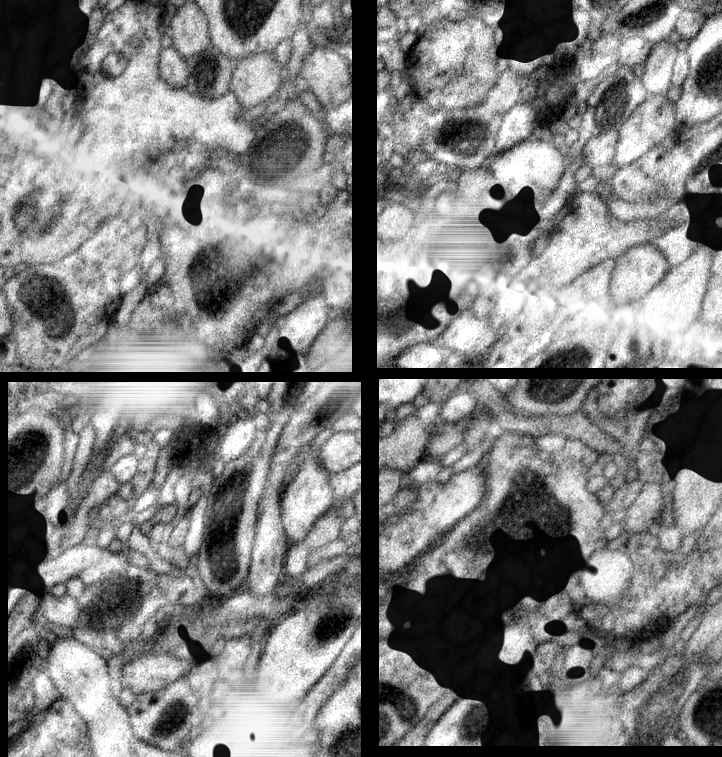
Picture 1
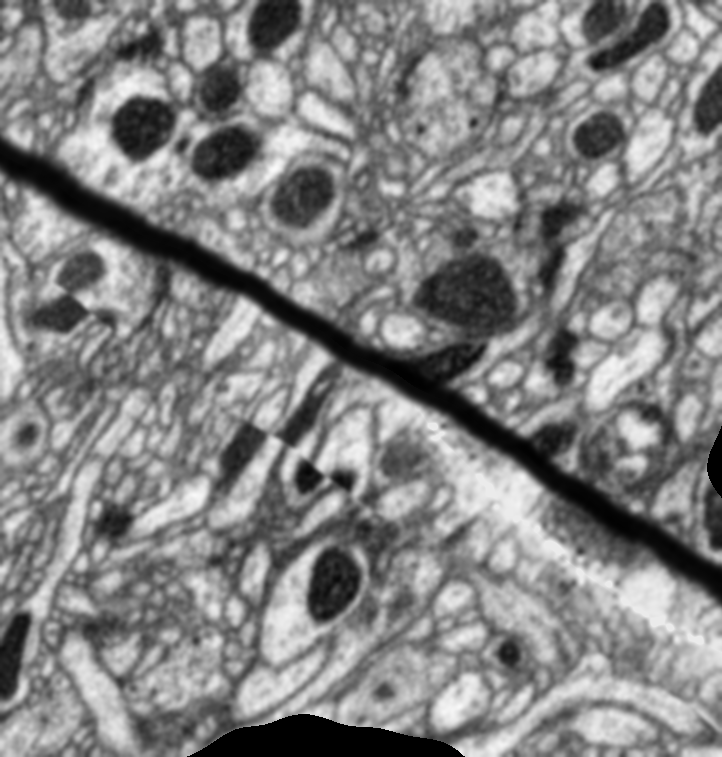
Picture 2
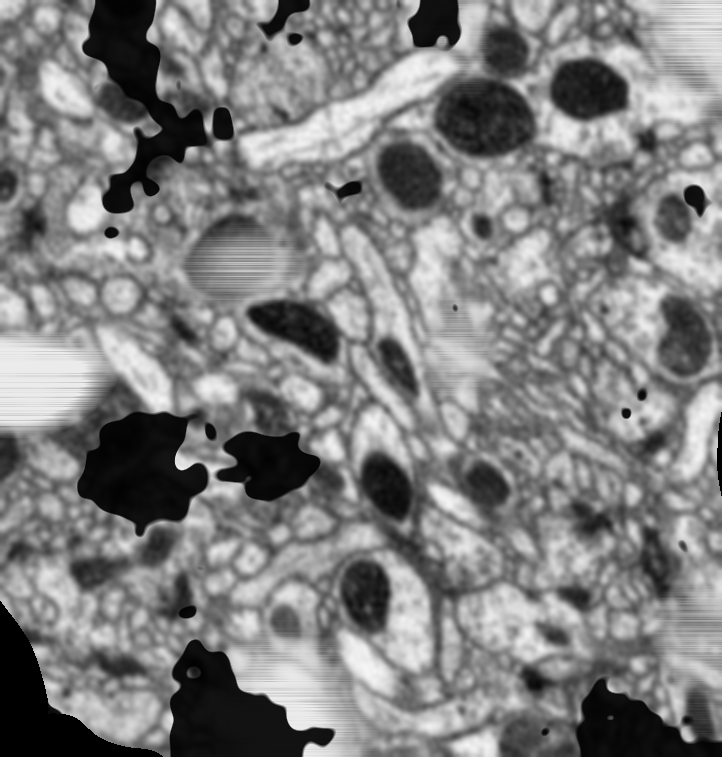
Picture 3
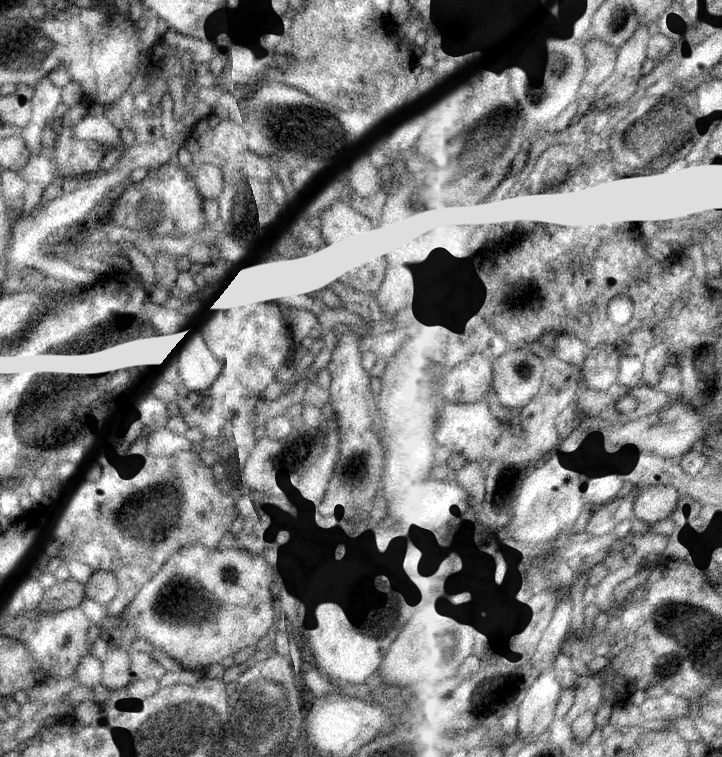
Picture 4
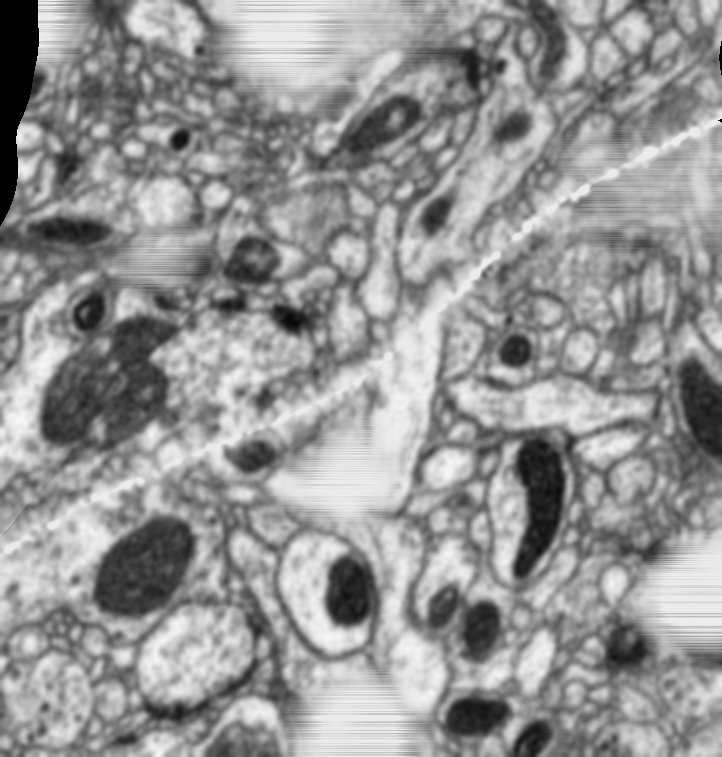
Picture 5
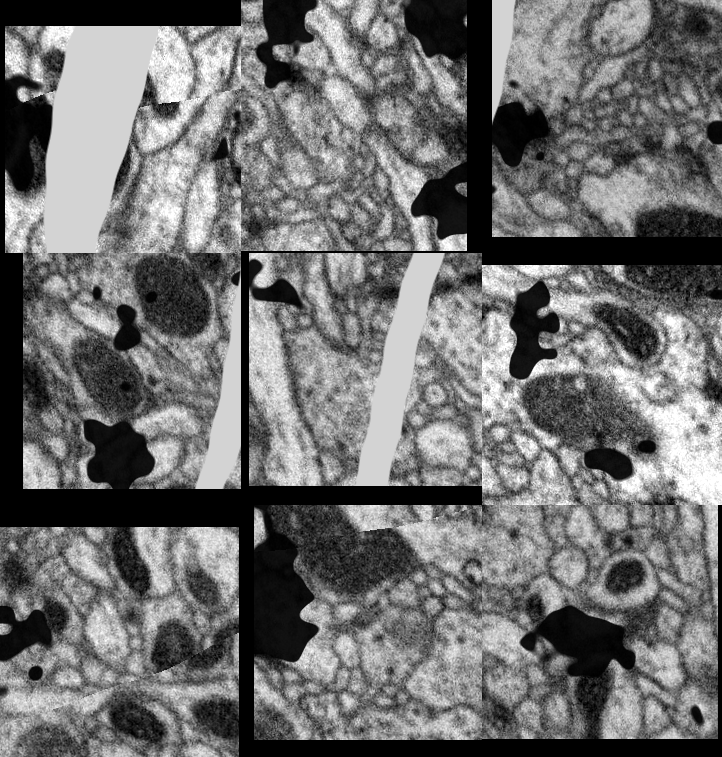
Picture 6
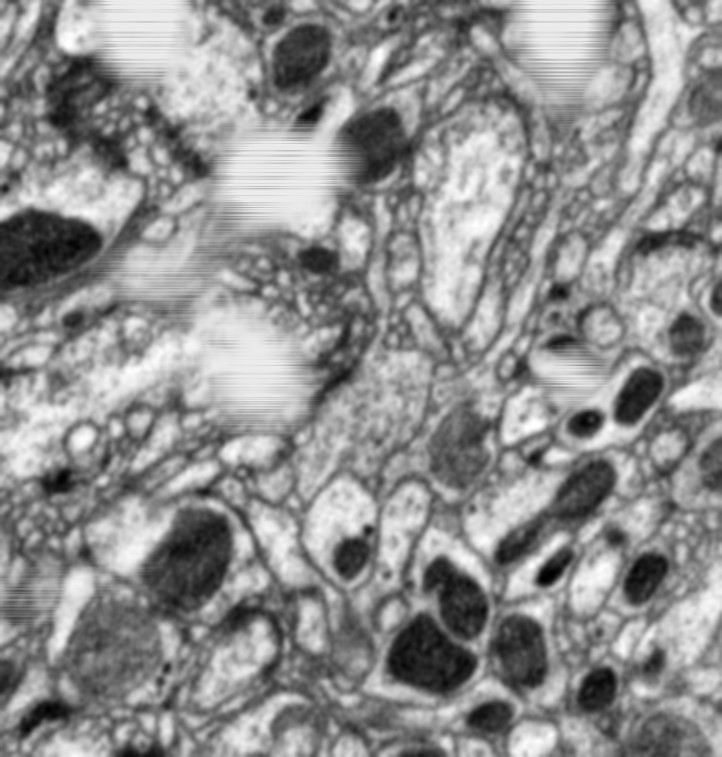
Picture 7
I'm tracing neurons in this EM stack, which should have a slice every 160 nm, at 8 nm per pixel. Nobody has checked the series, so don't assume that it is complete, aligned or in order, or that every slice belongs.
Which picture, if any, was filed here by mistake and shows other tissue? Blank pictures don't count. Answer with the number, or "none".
none

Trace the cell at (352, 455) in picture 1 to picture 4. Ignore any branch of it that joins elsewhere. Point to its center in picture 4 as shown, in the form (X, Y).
(435, 503)

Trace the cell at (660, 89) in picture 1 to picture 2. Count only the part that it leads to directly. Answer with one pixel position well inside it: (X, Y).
(646, 81)

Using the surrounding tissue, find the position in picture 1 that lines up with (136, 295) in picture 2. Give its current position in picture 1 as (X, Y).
(90, 312)

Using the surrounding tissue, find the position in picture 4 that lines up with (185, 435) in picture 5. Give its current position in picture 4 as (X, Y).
(172, 386)

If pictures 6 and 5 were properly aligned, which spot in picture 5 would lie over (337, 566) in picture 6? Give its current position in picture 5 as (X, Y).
(159, 605)

